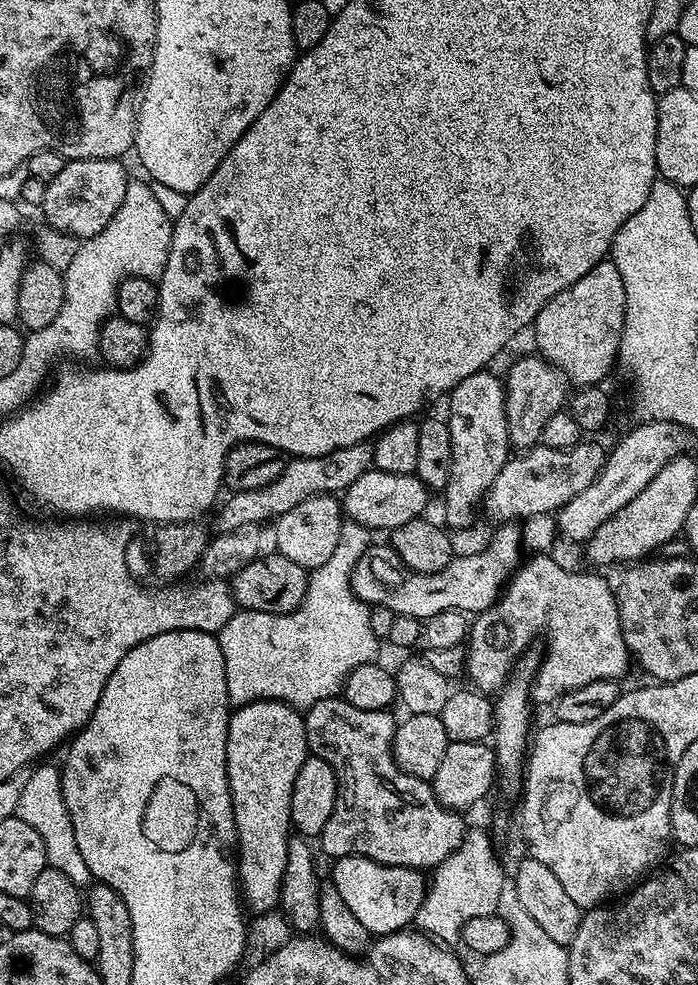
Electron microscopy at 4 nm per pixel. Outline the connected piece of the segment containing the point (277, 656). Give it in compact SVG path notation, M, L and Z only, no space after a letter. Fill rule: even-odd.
M345 519L334 554L322 566L311 569L306 598L298 610L238 610L222 626L218 639L226 662L229 705L277 700L297 710L307 710L318 702L333 699L353 670L377 659L378 637L370 630L370 607L352 589L352 571L370 546L368 536L369 528Z

